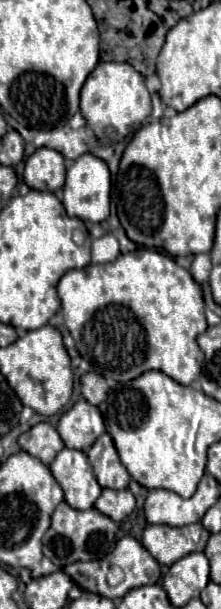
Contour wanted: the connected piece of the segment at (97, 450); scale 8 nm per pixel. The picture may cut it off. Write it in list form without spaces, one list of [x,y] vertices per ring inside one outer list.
[[[108,433],[100,435],[96,443],[88,449],[88,461],[92,463],[94,475],[104,489],[126,489],[130,475],[126,467],[120,463],[118,451]]]

